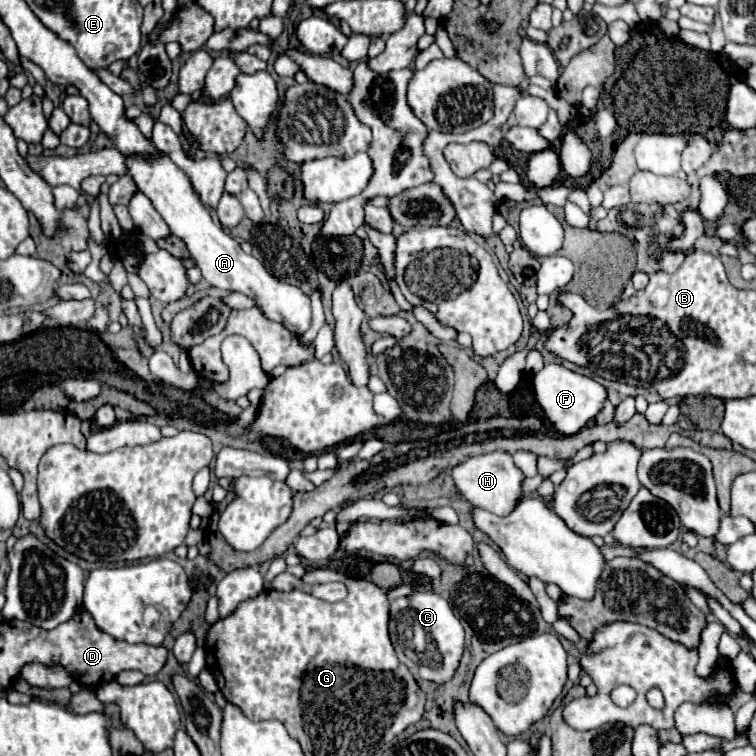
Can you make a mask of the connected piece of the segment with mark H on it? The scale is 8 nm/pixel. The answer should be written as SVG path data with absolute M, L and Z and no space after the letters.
M492 451L492 453L482 453L474 455L450 469L450 475L454 479L454 485L458 491L472 503L478 505L490 513L496 515L508 515L512 511L512 505L516 505L516 497L522 493L520 491L520 481L522 481L522 471L516 467L512 461L512 455L506 451Z

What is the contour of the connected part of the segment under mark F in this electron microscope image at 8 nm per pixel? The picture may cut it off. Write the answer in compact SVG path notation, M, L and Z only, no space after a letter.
M548 363L548 365L544 365L538 373L534 373L532 383L534 383L536 401L540 403L544 415L552 421L552 425L564 437L572 437L582 427L586 427L586 423L596 417L598 409L608 399L606 389L600 383L597 383L590 377L586 377L586 375L574 373L574 371L566 369L560 363Z

